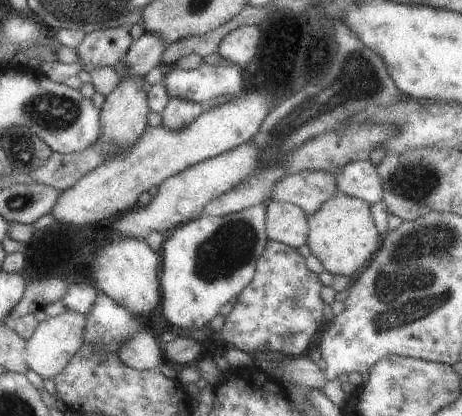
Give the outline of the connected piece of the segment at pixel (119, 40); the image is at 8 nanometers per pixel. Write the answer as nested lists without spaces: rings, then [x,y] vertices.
[[[108,27],[86,32],[74,47],[81,70],[86,72],[97,67],[118,67],[132,42],[122,27]]]

